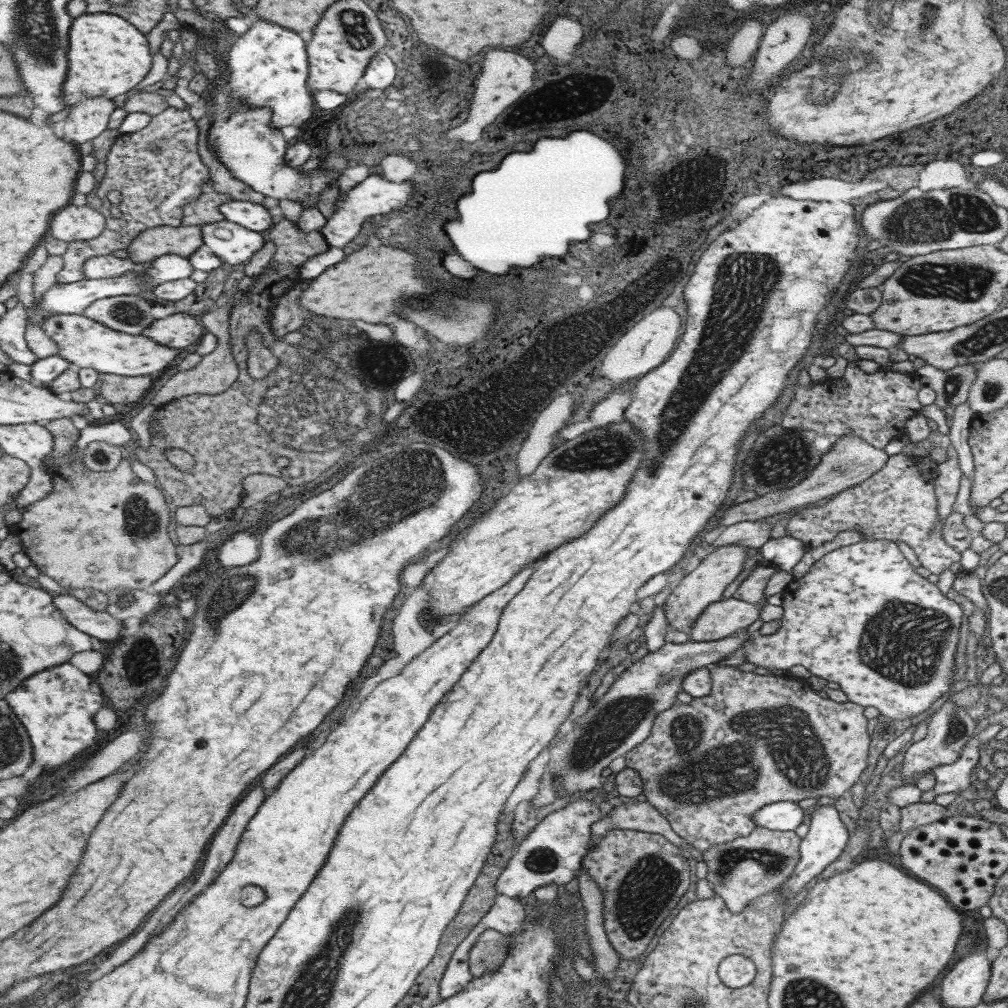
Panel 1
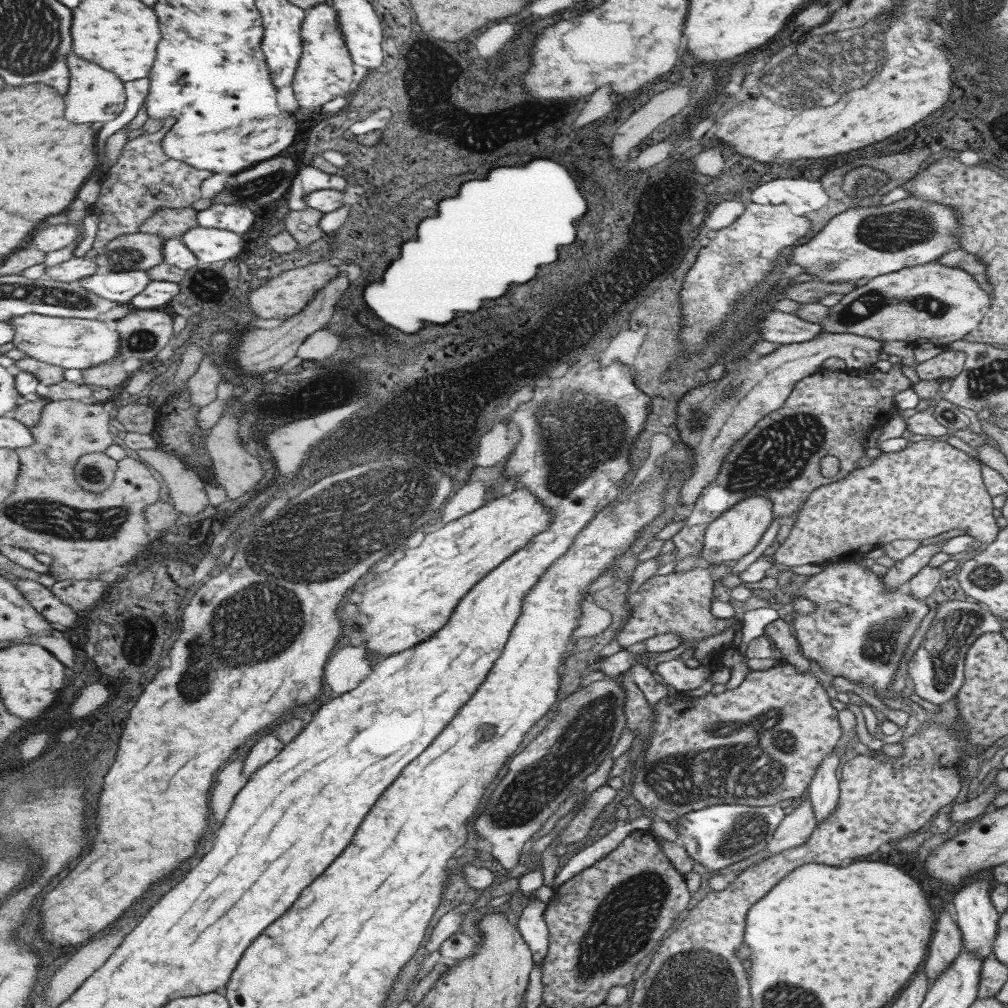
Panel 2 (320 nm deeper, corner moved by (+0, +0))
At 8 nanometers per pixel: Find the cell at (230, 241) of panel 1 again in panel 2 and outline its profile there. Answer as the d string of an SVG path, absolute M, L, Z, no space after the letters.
M199 226L188 230L183 236L186 245L201 261L219 262L239 256L245 248L242 234L223 230L222 228L205 228Z

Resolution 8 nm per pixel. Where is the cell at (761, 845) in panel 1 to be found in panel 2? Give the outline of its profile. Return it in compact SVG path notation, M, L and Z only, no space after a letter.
M803 800L799 806L793 809L790 814L784 815L781 822L772 834L772 839L766 844L765 850L770 853L770 856L783 852L784 850L799 846L805 842L805 839L811 834L811 831L816 827L816 818L809 800Z

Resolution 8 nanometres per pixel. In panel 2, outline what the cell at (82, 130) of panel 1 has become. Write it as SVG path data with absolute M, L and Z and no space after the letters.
M71 50L71 54L69 54L69 66L71 70L71 92L67 94L67 106L69 106L67 108L67 120L75 122L75 124L100 122L105 125L120 117L121 112L125 110L128 99L125 82L117 74L101 68L99 64L83 60L79 54L75 54L74 50Z

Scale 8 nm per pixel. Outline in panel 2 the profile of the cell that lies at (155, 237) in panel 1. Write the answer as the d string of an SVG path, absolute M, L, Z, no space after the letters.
M147 232L129 233L121 235L112 240L107 246L106 251L99 254L95 259L101 271L123 272L129 270L149 270L165 260L164 242L159 235Z

